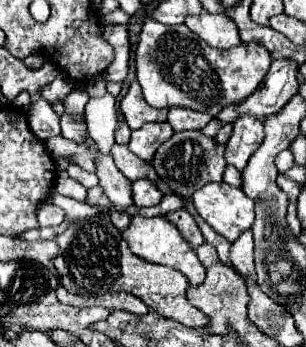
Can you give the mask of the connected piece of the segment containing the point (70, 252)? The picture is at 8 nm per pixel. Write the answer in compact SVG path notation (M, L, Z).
M107 213L73 221L67 231L55 237L55 241L61 247L61 255L53 259L53 265L59 273L61 285L67 287L67 291L77 295L105 295L113 291L125 291L139 297L149 307L149 311L155 311L167 319L175 319L187 327L201 329L209 323L207 315L193 309L185 297L189 287L187 277L171 267L153 265L131 253L127 241L109 221Z

